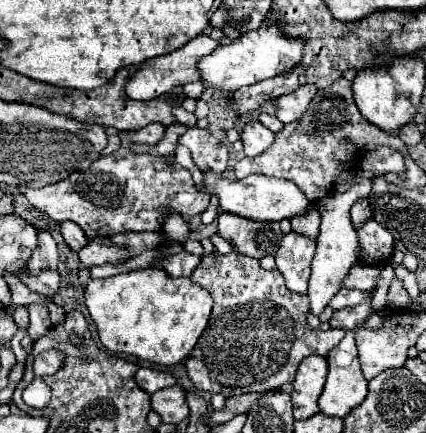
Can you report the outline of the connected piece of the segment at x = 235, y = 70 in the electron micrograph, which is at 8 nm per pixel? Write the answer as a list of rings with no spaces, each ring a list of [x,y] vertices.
[[[274,20],[274,24],[264,22],[260,28],[246,32],[234,44],[216,48],[212,54],[204,56],[198,62],[198,68],[202,72],[202,84],[206,88],[234,92],[242,86],[250,86],[260,80],[280,76],[292,70],[302,60],[302,54],[304,54],[304,38],[288,38],[278,20]]]

